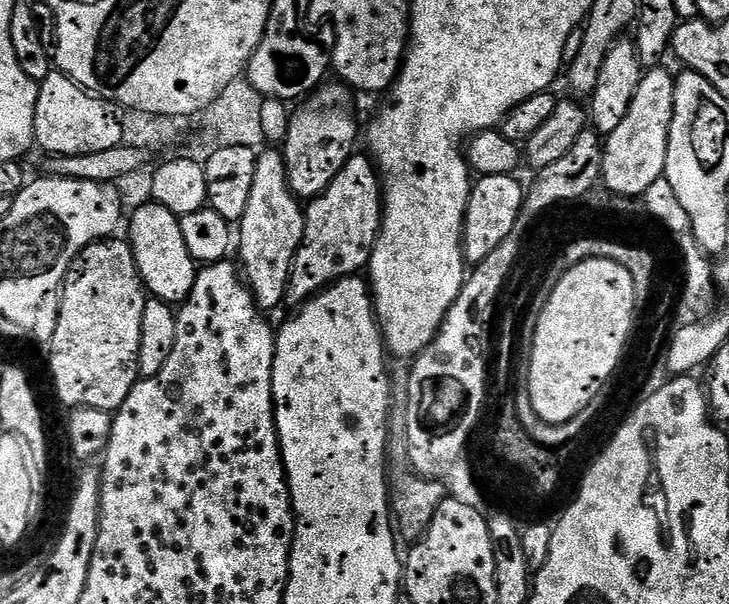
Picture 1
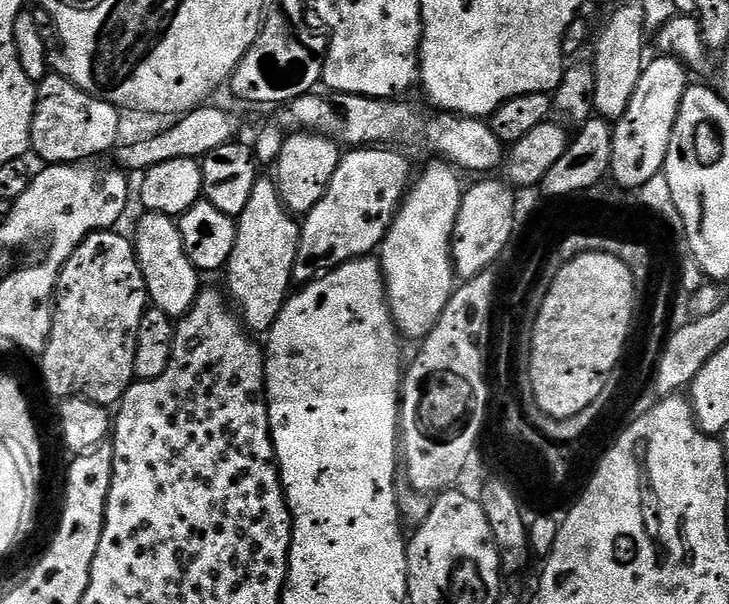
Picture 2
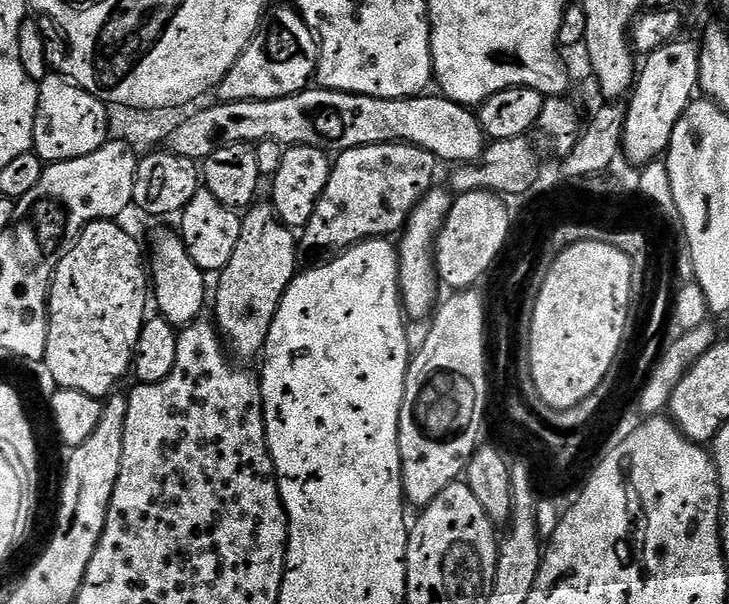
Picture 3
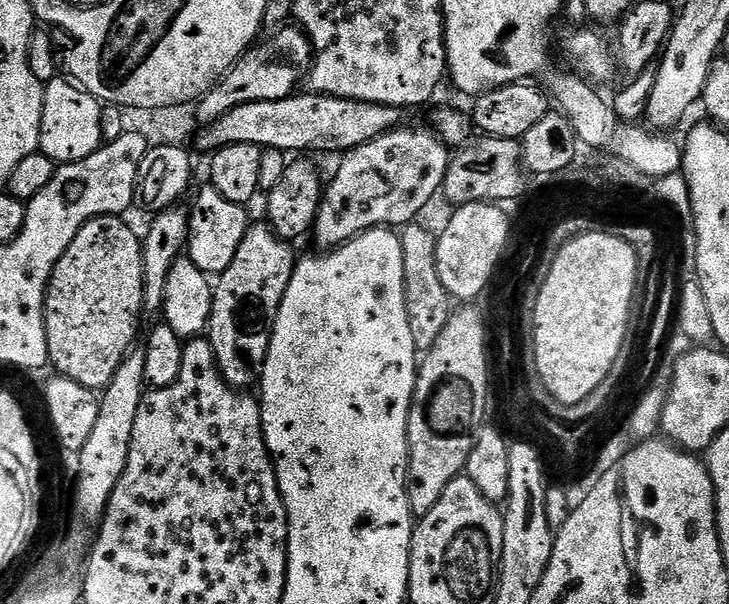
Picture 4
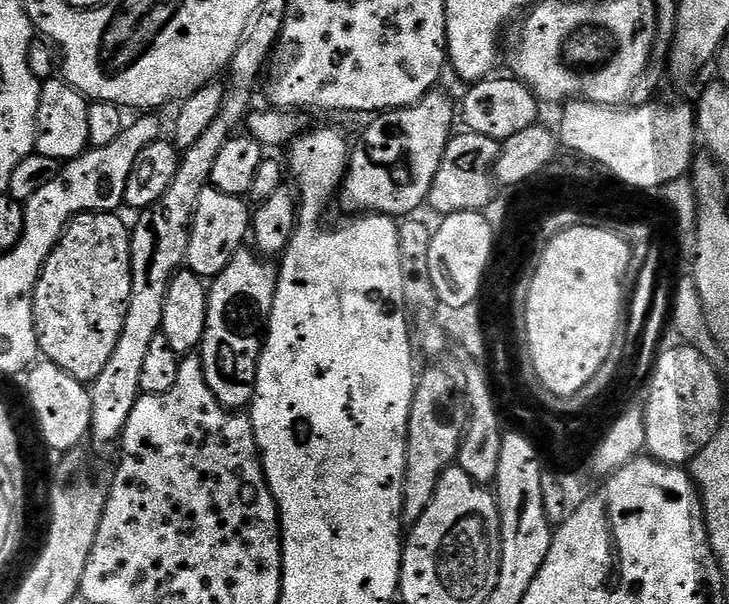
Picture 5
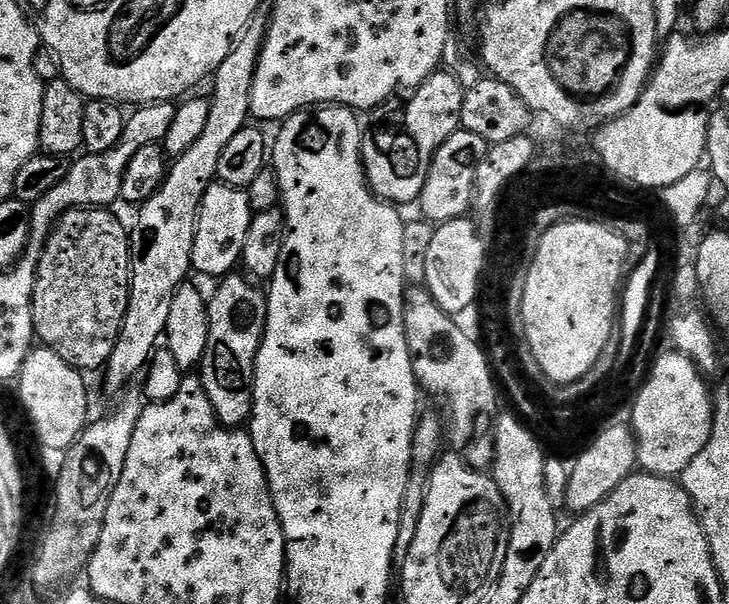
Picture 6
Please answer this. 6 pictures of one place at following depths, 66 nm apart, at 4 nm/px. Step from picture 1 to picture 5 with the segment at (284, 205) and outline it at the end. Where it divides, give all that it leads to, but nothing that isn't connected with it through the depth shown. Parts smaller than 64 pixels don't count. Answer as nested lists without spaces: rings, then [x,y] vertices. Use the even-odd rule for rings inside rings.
[[[245,246],[236,251],[226,270],[214,277],[208,288],[206,330],[198,355],[204,364],[206,382],[224,408],[247,409],[256,395],[260,352],[264,349],[266,325],[272,316],[277,275],[277,265],[271,259]]]

